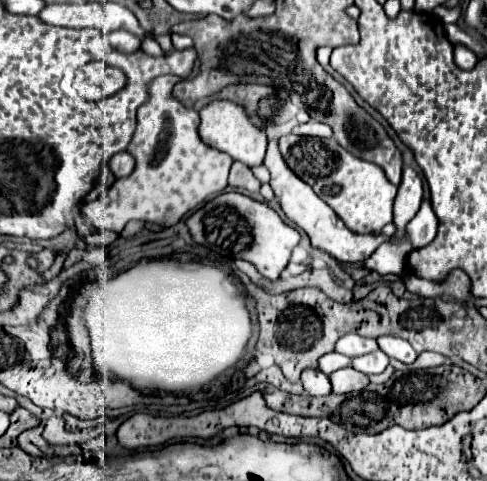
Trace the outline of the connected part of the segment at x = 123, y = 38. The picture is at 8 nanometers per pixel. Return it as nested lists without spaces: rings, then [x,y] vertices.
[[[123,29],[109,33],[109,39],[117,51],[139,51],[141,49],[141,39],[129,31],[123,31]]]

